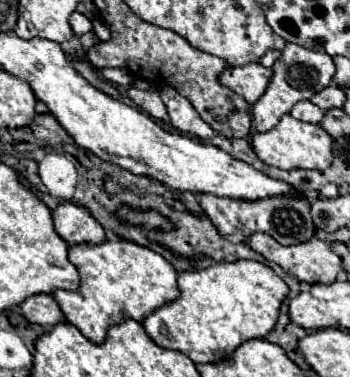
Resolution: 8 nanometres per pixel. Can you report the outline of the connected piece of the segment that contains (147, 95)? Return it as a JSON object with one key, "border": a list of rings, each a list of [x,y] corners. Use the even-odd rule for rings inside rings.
{"border":[[[132,86],[128,90],[128,98],[132,98],[144,112],[148,112],[150,116],[154,116],[156,120],[166,120],[166,108],[160,100],[160,92],[156,88],[150,90],[138,90],[136,86]]]}

